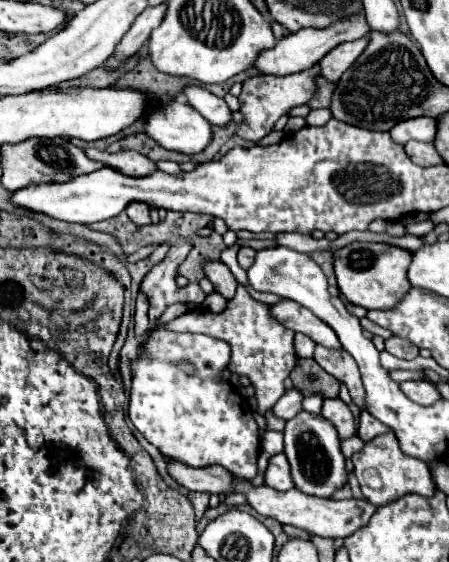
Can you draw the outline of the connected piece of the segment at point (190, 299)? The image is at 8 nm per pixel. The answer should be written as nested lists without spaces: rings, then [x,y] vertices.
[[[178,239],[166,259],[162,263],[158,263],[142,281],[140,291],[148,295],[150,301],[150,311],[148,317],[150,321],[156,321],[164,309],[172,303],[194,303],[194,305],[202,305],[206,294],[202,291],[198,283],[191,283],[188,287],[180,289],[176,285],[176,269],[178,265],[186,259],[186,255],[192,249],[192,241],[190,239]]]

